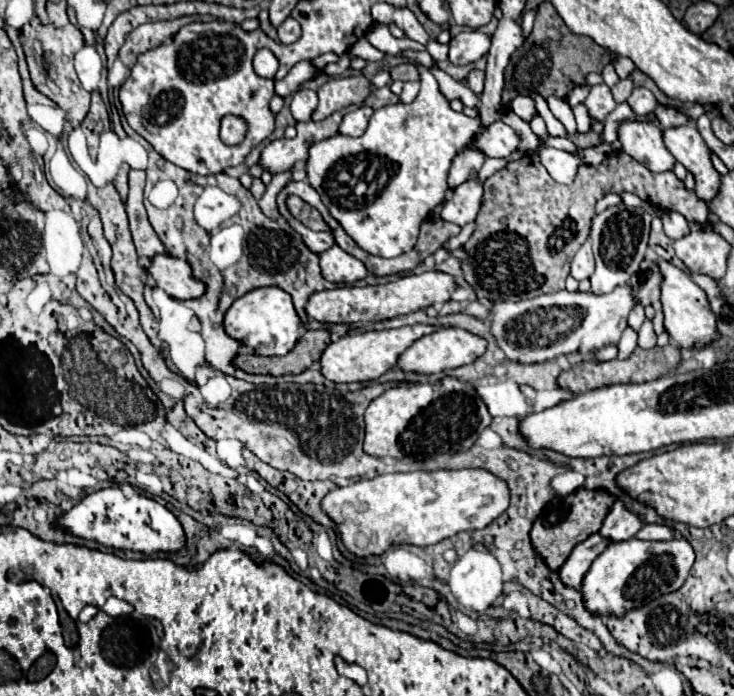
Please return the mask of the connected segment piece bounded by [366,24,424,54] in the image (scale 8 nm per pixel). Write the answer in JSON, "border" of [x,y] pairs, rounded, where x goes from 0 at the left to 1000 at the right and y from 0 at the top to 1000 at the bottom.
{"border":[[[510,34],[510,37],[504,40],[504,46],[499,49],[499,57],[501,57],[510,69],[515,69],[515,72],[520,72],[520,75],[526,75],[526,78],[545,78],[545,75],[550,75],[550,72],[578,75],[578,63],[569,63],[569,60],[564,60],[564,57],[559,57],[559,55],[548,55],[548,57],[537,55],[537,52],[531,49],[531,43],[529,43],[526,34]]]}

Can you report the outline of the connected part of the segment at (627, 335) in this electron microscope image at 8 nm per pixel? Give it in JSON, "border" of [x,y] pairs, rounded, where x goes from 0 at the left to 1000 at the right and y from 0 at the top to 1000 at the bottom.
{"border":[[[861,471],[850,474],[850,480],[847,480],[845,491],[842,491],[842,514],[856,514],[864,506],[866,486],[869,486],[869,480]]]}

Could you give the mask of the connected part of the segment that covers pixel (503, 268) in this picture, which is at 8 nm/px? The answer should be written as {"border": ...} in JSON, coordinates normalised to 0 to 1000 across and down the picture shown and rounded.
{"border":[[[850,218],[828,224],[815,239],[793,239],[779,264],[755,261],[744,247],[744,241],[733,233],[733,227],[711,227],[711,233],[700,233],[700,239],[689,239],[678,244],[678,250],[670,250],[659,261],[659,290],[649,313],[651,330],[640,339],[640,345],[632,353],[632,359],[638,362],[638,374],[632,374],[629,379],[638,408],[651,417],[651,428],[662,428],[670,434],[678,431],[706,434],[714,428],[730,428],[736,422],[752,422],[766,417],[777,394],[774,376],[804,336],[807,313],[812,310],[809,293],[815,284],[820,284],[828,276],[839,276],[839,279],[864,276],[869,284],[886,293],[899,293],[907,302],[926,305],[929,310],[935,310],[937,319],[959,322],[967,307],[962,290],[954,287],[946,273],[937,273],[932,261],[921,256],[918,247],[891,250]]]}

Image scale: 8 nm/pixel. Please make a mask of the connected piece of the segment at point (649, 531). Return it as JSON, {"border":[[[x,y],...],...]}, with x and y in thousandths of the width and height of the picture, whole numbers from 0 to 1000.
{"border":[[[880,753],[866,767],[866,773],[872,773],[872,776],[913,776],[913,773],[918,773],[918,761],[907,753]]]}

